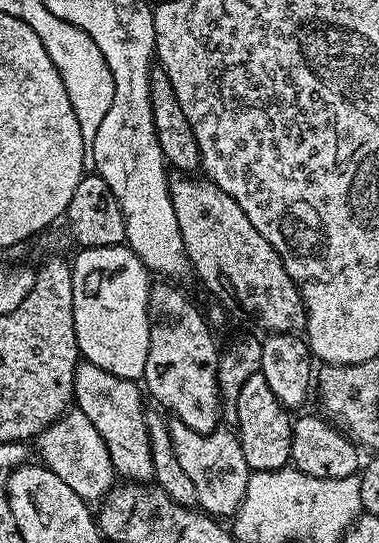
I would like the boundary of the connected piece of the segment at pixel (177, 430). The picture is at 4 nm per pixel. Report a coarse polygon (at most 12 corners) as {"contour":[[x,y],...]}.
{"contour":[[169,421],[197,505],[232,518],[251,472],[236,432]]}

